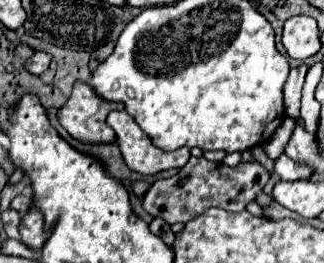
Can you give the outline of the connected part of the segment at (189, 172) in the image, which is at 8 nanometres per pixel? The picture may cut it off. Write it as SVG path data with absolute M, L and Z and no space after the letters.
M190 158L188 164L176 176L166 180L156 180L150 186L150 190L144 194L142 204L144 210L154 218L158 216L168 224L178 224L178 222L186 224L212 206L228 212L242 212L246 204L252 202L256 194L266 186L266 182L268 182L268 172L258 162L250 162L250 164L240 162L238 166L230 168L222 162L218 164L218 162L208 162L204 158Z

